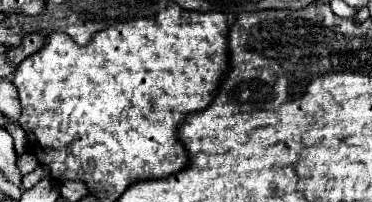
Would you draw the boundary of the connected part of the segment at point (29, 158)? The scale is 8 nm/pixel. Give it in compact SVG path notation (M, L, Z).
M31 152L19 156L19 170L23 170L23 174L33 172L33 170L37 168L37 164L39 164L39 162L37 162L37 158L35 158Z

